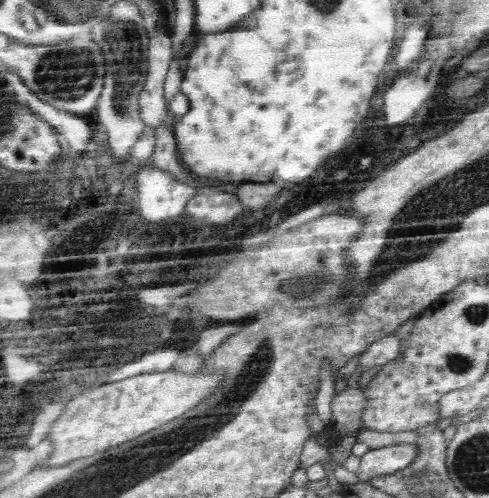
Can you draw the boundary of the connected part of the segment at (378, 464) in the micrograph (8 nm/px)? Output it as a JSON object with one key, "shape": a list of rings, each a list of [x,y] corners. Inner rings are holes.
{"shape":[[[396,444],[378,449],[370,449],[361,456],[355,475],[360,482],[370,478],[385,477],[386,474],[398,473],[413,464],[420,450],[418,444]]]}

